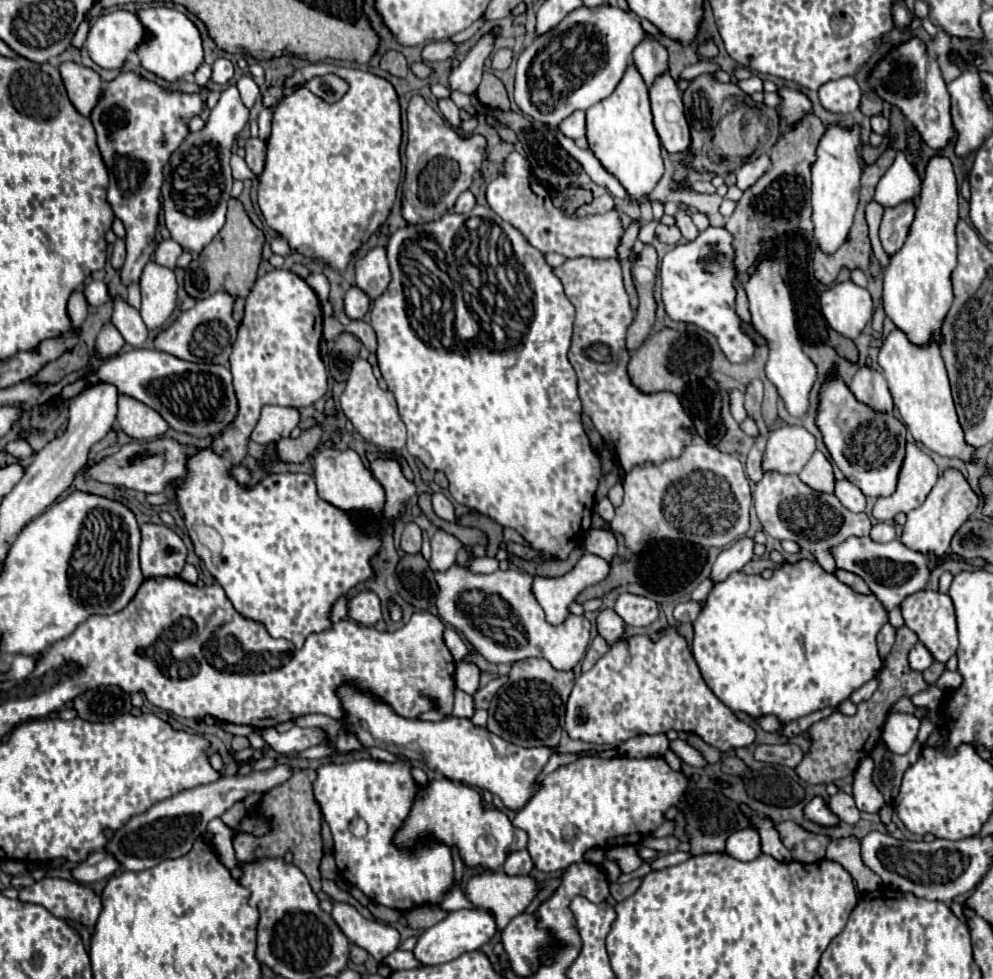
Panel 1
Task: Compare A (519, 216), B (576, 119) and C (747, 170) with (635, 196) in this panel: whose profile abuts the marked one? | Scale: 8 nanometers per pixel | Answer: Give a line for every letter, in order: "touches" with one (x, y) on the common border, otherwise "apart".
A: apart
B: touches (585, 123)
C: apart

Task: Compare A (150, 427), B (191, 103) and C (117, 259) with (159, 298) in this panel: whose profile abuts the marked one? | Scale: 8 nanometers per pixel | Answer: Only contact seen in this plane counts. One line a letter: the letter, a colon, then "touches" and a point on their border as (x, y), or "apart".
A: apart
B: touches (143, 269)
C: apart

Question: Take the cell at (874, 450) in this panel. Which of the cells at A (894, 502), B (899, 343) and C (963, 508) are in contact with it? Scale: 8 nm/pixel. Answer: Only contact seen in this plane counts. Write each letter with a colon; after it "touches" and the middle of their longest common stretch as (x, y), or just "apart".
A: touches (898, 474)
B: touches (904, 423)
C: apart

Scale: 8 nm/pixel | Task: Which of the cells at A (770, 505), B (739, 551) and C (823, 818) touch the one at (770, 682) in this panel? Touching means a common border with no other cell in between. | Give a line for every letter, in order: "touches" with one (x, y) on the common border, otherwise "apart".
A: touches (821, 565)
B: touches (728, 576)
C: apart

